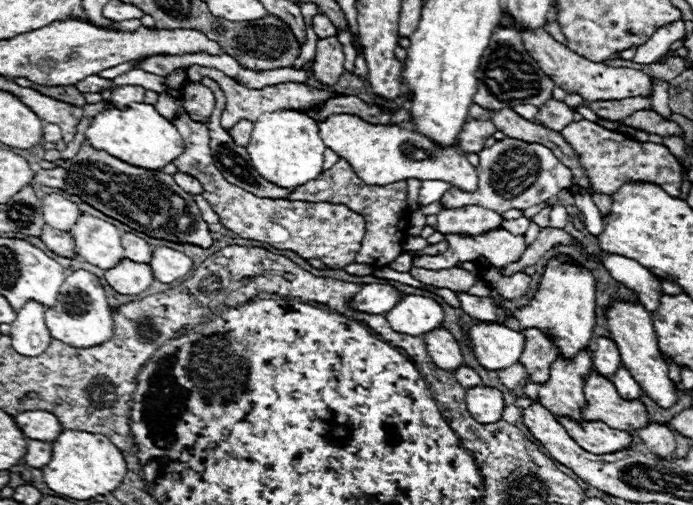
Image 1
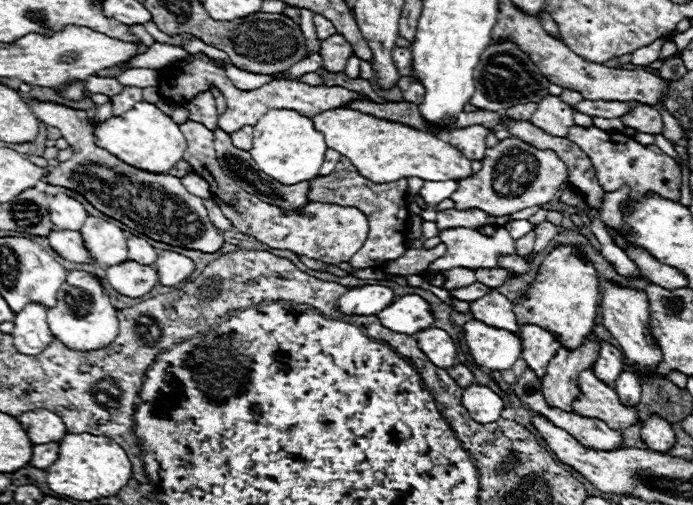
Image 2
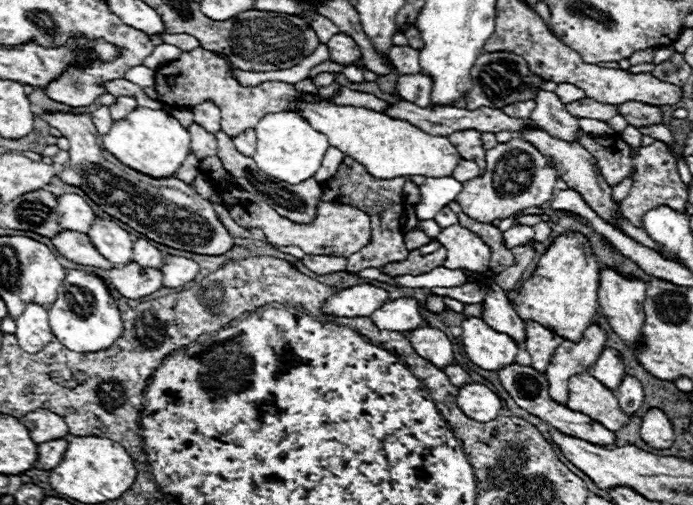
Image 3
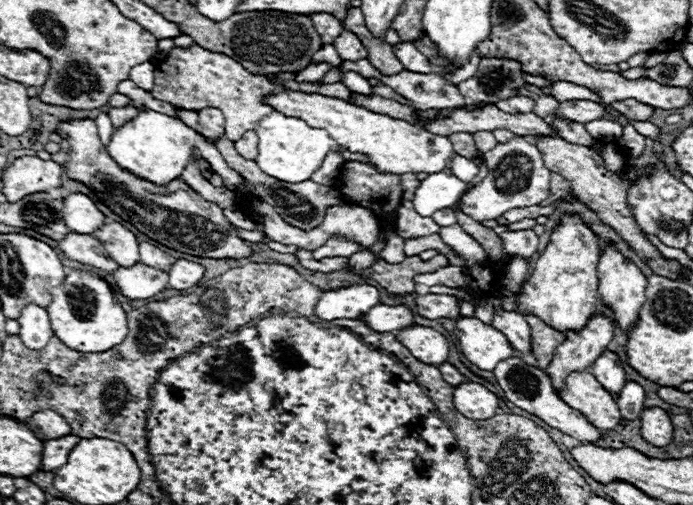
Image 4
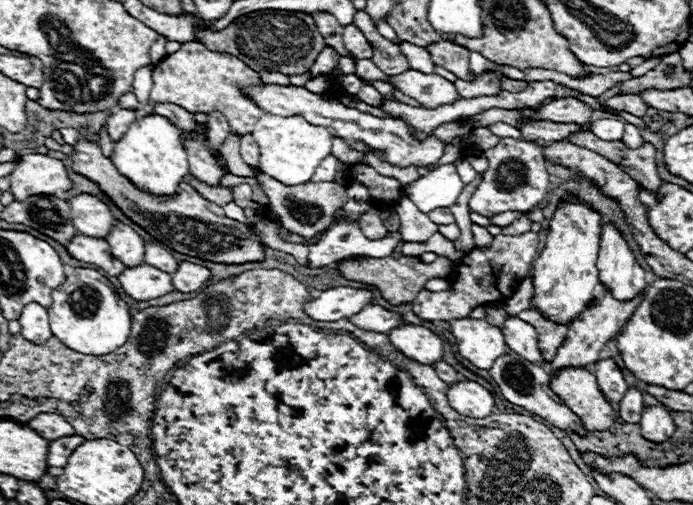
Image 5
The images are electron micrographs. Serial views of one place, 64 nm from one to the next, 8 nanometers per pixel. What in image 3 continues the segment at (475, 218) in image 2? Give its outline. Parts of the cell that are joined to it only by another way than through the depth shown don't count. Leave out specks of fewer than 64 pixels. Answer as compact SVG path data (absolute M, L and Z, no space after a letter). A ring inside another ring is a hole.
M444 208L444 210L440 210L440 214L436 214L436 224L440 226L440 228L448 228L448 226L454 226L454 224L458 224L458 216L450 210L450 208Z

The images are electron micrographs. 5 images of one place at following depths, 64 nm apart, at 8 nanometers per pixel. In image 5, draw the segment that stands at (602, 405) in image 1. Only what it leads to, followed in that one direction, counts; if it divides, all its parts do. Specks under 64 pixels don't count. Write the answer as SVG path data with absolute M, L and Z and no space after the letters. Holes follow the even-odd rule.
M570 368L554 374L550 388L580 416L584 428L590 432L608 430L616 420L614 406L602 394L596 376L584 368Z

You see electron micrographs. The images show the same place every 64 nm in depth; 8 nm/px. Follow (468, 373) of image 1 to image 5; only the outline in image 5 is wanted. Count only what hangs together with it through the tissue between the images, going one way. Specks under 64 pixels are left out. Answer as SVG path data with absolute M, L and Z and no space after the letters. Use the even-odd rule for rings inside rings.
M436 362L434 368L436 368L436 372L440 374L440 380L444 380L446 384L456 384L456 382L464 380L464 376L462 376L460 372L456 372L456 370L454 370L450 364L446 364L446 362Z

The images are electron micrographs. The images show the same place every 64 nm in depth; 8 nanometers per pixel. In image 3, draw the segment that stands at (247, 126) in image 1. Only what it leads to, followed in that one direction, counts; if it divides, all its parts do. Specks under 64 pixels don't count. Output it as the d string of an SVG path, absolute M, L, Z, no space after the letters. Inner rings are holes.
M248 128L248 130L244 130L244 134L232 138L232 142L244 156L252 156L256 150L256 134L252 128Z

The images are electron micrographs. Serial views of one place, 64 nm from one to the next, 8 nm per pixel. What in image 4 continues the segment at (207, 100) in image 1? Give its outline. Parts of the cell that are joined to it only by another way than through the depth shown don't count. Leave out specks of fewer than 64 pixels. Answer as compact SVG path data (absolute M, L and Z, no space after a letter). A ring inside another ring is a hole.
M204 108L198 112L198 124L200 124L200 134L204 134L206 138L214 140L224 134L224 116L220 110L216 108Z

